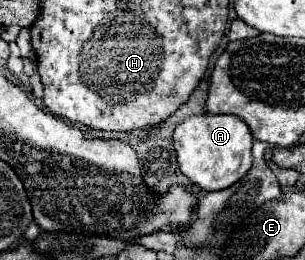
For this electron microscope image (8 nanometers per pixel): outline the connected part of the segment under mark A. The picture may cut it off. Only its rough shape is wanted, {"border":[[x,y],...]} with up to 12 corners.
{"border":[[192,115],[174,129],[180,171],[220,191],[252,165],[236,115]]}

